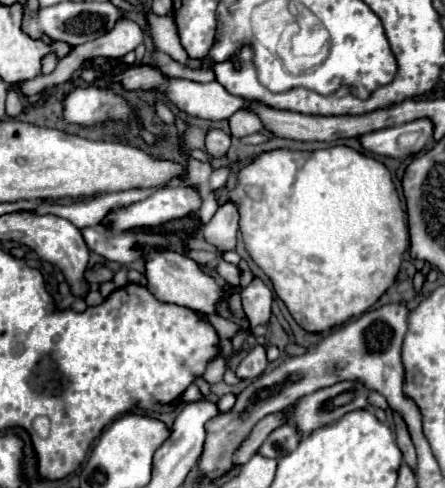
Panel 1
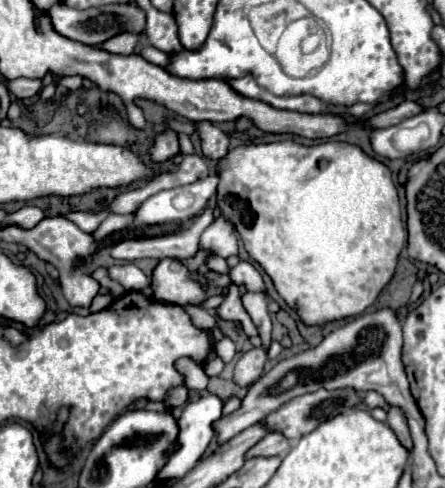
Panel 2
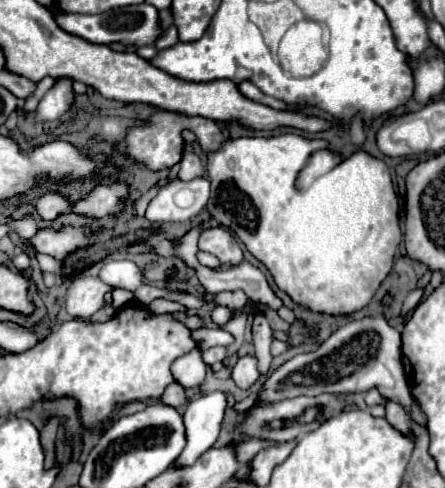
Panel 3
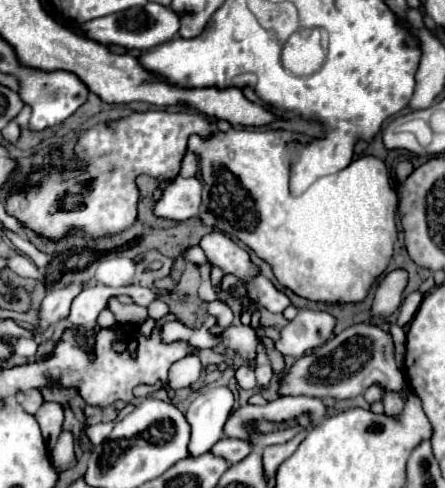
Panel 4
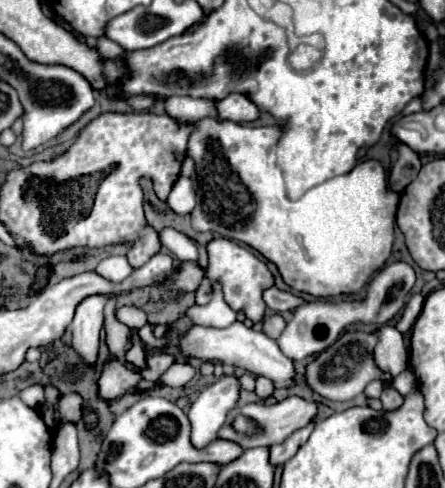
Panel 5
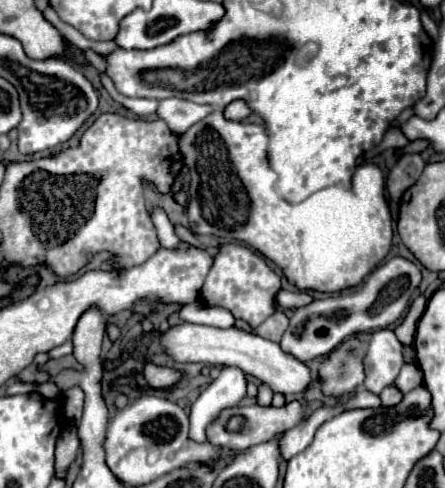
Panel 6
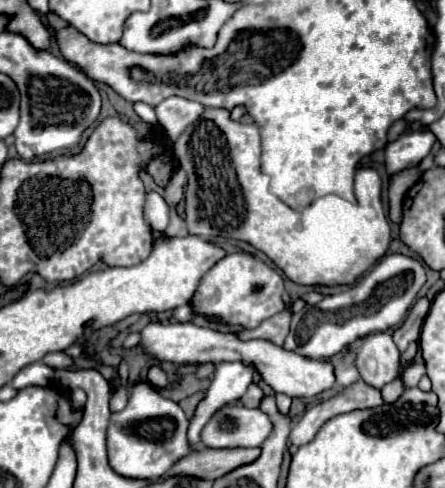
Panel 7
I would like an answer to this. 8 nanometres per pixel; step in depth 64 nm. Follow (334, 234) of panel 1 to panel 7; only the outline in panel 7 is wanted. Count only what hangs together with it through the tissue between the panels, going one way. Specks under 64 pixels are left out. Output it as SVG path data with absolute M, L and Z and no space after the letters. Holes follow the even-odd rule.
M206 108L196 124L190 124L176 140L176 160L188 176L186 184L186 224L188 232L210 238L232 238L250 242L254 248L264 252L284 274L298 284L312 286L338 286L352 284L362 276L378 258L382 258L390 244L390 226L384 216L380 202L382 182L376 170L360 168L354 178L356 204L340 200L338 196L324 196L314 200L304 210L288 208L280 198L276 198L268 188L268 176L260 172L260 134L254 124L234 122L230 112L224 108Z

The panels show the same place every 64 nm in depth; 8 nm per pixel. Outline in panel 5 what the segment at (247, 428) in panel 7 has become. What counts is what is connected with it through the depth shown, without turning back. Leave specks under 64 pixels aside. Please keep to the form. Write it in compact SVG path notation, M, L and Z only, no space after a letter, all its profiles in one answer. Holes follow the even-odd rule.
M290 396L278 404L246 404L246 406L236 406L234 410L228 412L228 420L222 424L222 428L218 430L218 438L222 440L230 440L230 442L236 442L238 446L242 448L254 448L254 446L274 446L278 442L284 442L294 430L306 426L308 422L312 422L318 414L318 408L316 408L316 402L312 400L302 400L298 396ZM236 414L244 414L246 418L254 420L258 424L258 430L252 434L252 436L246 436L246 434L240 434L232 428L232 420Z

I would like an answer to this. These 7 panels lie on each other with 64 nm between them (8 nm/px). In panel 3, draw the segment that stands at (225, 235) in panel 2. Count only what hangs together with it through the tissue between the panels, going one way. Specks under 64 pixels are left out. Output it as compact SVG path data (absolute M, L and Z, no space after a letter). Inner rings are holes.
M214 226L206 232L202 232L198 248L214 254L220 260L220 264L238 266L244 260L244 254L242 254L238 242L232 238L232 234L226 228L220 228L220 226Z

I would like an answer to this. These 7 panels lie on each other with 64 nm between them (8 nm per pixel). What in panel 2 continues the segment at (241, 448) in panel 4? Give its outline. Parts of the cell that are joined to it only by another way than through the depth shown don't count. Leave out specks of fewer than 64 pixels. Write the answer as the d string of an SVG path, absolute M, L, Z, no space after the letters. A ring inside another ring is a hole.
M278 432L274 434L266 434L256 446L252 446L248 452L246 452L246 458L254 458L254 456L286 456L292 448L292 442L290 440L284 440L284 436L280 436Z

